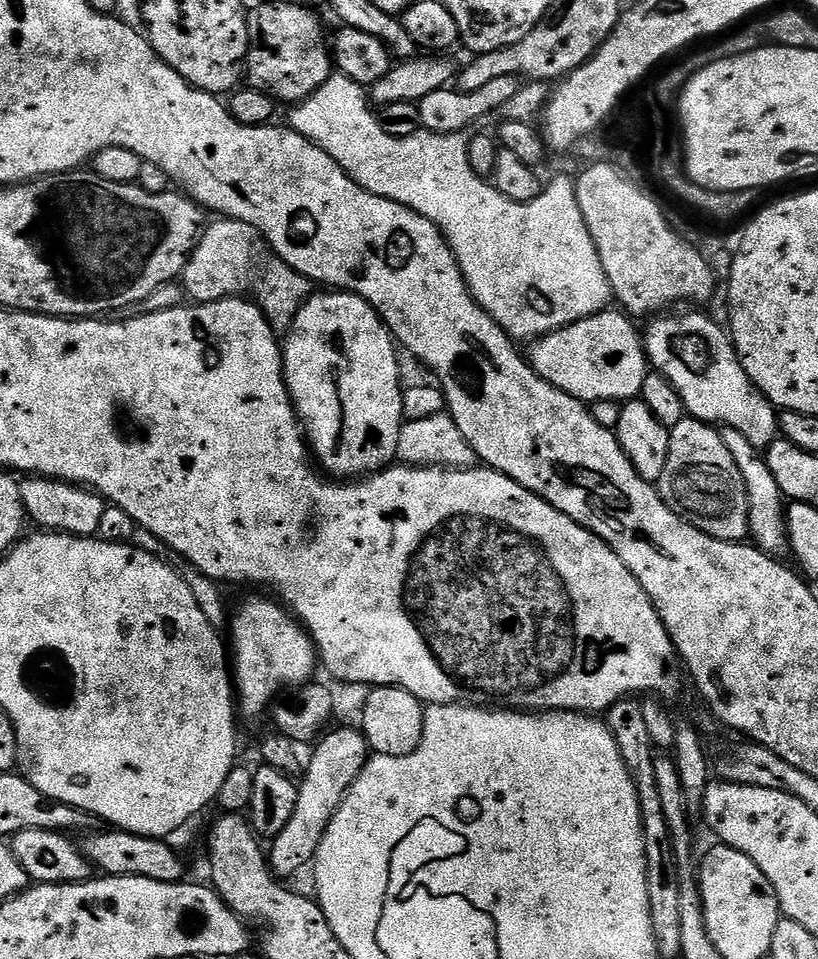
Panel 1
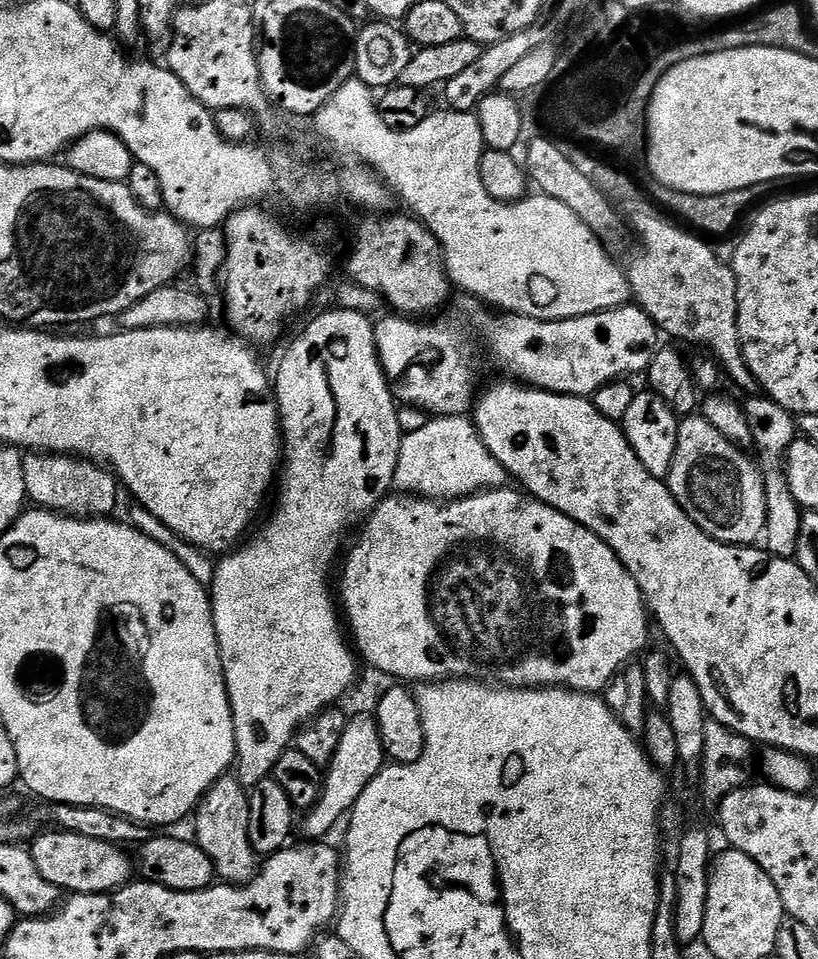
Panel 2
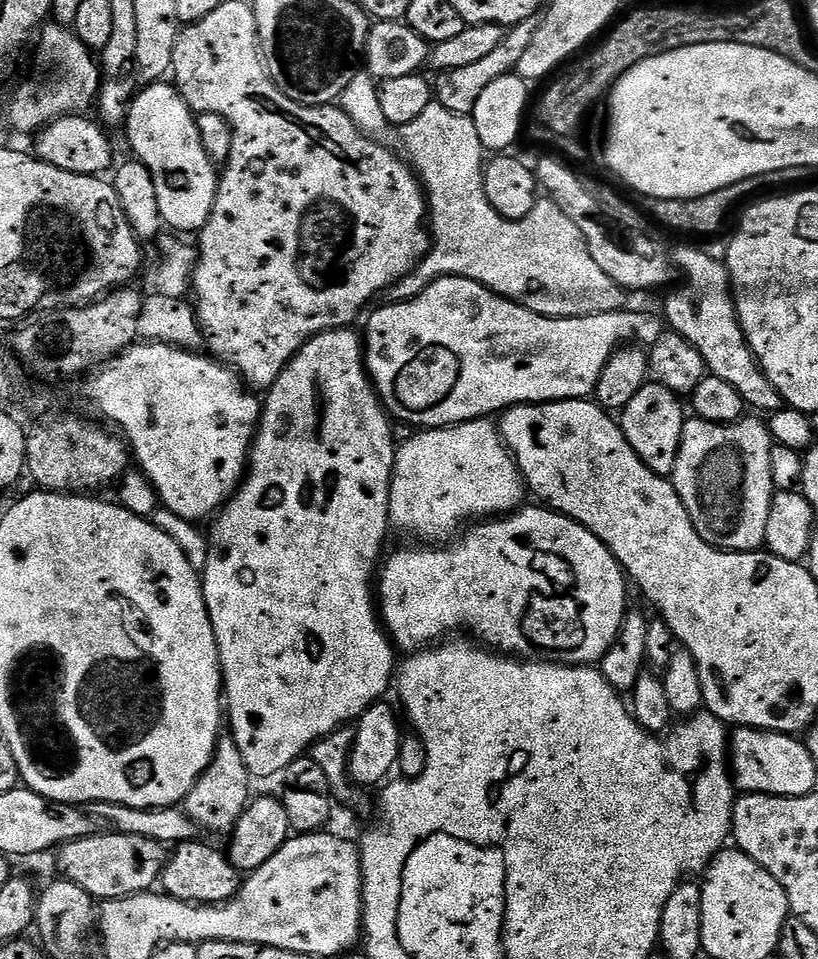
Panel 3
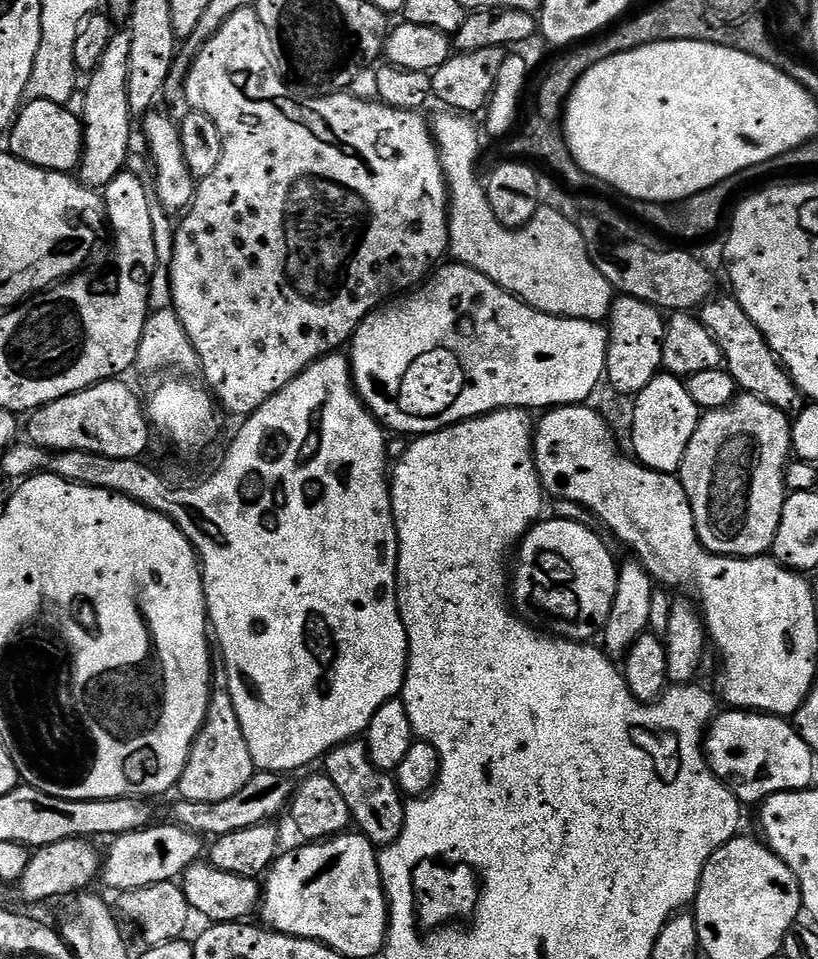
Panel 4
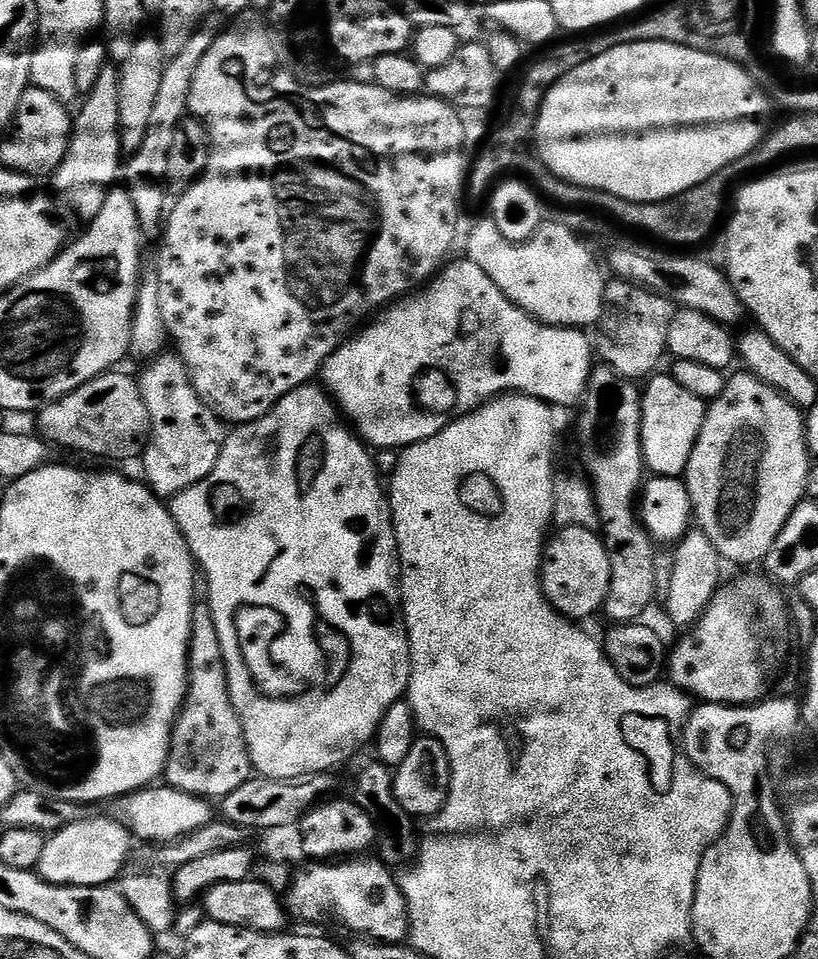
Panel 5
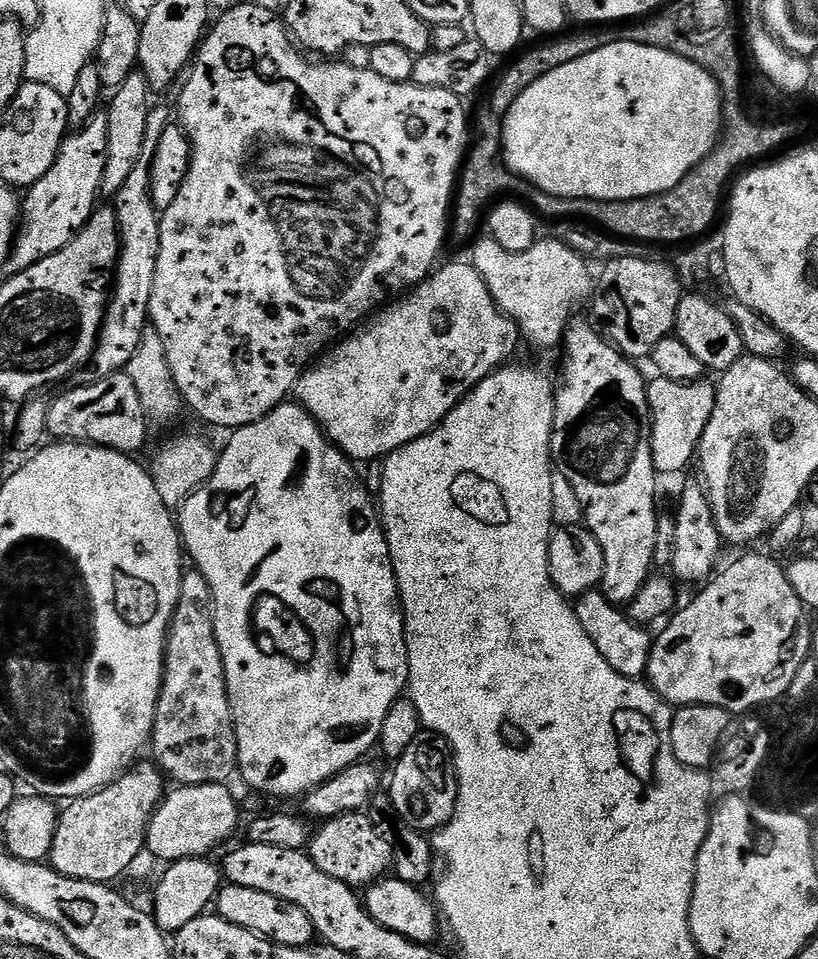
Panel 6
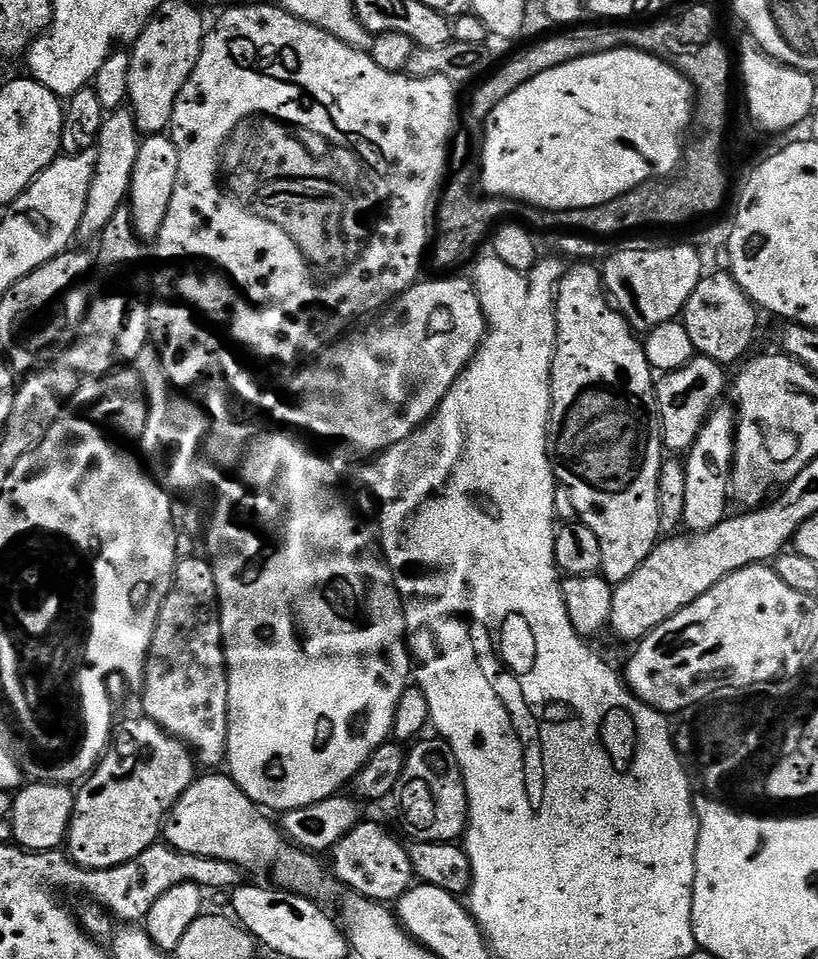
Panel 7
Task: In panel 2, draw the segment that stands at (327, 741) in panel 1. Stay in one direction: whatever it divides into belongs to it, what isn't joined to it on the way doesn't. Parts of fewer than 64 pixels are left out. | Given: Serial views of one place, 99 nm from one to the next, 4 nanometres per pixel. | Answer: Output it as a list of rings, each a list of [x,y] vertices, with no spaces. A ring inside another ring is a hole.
[[[360,712],[349,715],[346,730],[342,730],[342,740],[334,750],[334,758],[323,773],[324,787],[320,789],[320,801],[307,809],[304,816],[304,832],[309,841],[320,842],[336,823],[343,821],[352,811],[352,807],[362,798],[362,790],[374,782],[374,778],[386,766],[382,736],[378,730],[375,715]]]

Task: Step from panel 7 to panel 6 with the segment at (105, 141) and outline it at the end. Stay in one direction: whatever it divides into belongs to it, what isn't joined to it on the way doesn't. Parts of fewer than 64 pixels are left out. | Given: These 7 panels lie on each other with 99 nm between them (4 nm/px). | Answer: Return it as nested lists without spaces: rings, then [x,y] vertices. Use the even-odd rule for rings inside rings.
[[[137,70],[122,82],[122,86],[111,93],[112,101],[107,101],[106,111],[108,114],[106,148],[106,170],[102,174],[101,193],[105,197],[114,198],[118,190],[126,183],[126,177],[130,175],[134,166],[138,166],[138,158],[142,154],[144,135],[148,125],[148,115],[154,107],[154,89],[148,85],[148,78],[143,72]]]

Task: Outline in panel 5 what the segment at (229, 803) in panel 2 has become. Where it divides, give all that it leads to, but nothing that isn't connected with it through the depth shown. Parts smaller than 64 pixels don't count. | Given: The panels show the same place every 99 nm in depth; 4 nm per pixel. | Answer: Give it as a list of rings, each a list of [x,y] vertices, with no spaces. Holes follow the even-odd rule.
[[[200,602],[192,615],[188,643],[188,692],[184,695],[180,717],[172,728],[172,745],[163,779],[167,787],[216,802],[234,794],[242,782],[253,779],[253,776],[244,727],[230,698],[222,642],[218,642],[218,626],[214,626],[212,611],[207,603]]]

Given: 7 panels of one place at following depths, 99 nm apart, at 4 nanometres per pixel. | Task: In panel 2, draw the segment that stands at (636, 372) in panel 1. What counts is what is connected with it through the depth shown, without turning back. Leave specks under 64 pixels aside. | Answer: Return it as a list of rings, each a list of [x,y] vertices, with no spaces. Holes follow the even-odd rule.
[[[457,295],[456,309],[445,320],[432,318],[425,322],[403,314],[388,314],[385,320],[376,320],[376,353],[392,394],[401,405],[420,408],[433,417],[462,416],[473,407],[478,396],[476,368],[472,365],[472,335],[477,332],[488,352],[505,368],[513,381],[523,382],[543,392],[559,392],[562,396],[591,397],[592,393],[621,378],[632,378],[635,372],[647,373],[658,347],[656,324],[639,306],[610,308],[589,316],[575,316],[569,320],[539,320],[519,316],[513,312],[493,313],[481,301],[467,295]]]

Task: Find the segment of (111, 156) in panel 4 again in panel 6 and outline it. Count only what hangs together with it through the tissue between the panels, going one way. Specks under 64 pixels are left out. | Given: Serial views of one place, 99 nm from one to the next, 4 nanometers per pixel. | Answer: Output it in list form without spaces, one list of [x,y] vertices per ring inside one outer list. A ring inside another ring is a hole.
[[[101,110],[90,118],[90,122],[86,122],[86,126],[65,135],[62,146],[54,158],[54,166],[50,166],[44,177],[23,193],[20,223],[16,230],[16,238],[12,242],[12,252],[8,255],[8,261],[2,266],[5,277],[17,276],[22,270],[42,262],[42,258],[62,250],[87,226],[92,213],[98,207],[96,199],[101,199],[102,196],[100,187],[102,174],[106,170],[107,122],[107,111]]]

